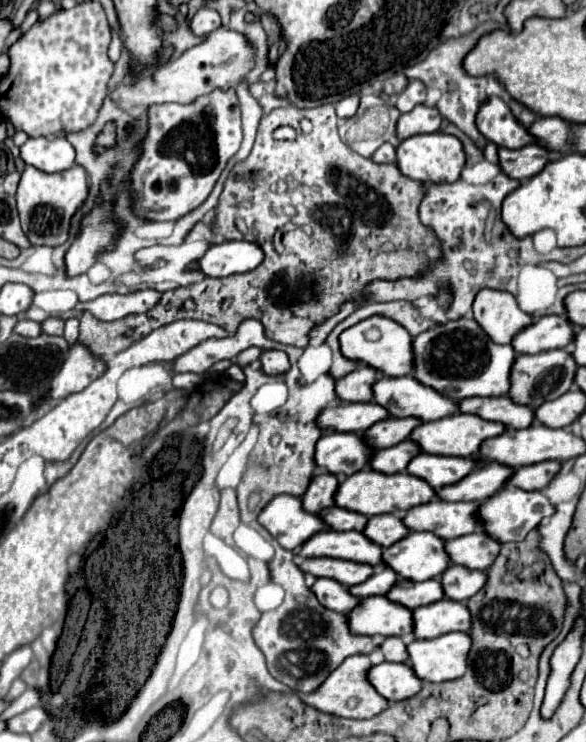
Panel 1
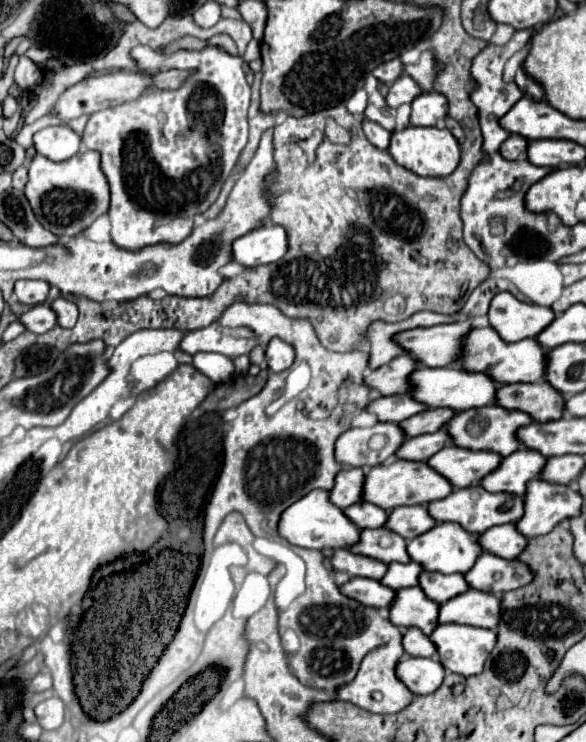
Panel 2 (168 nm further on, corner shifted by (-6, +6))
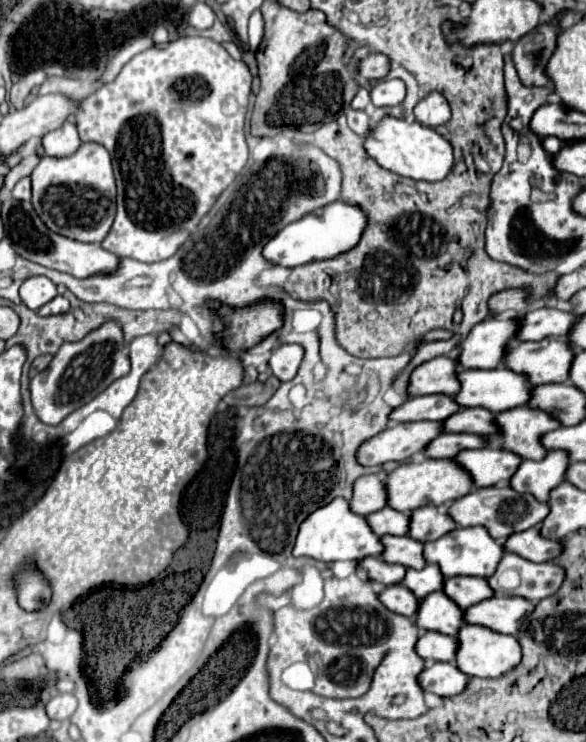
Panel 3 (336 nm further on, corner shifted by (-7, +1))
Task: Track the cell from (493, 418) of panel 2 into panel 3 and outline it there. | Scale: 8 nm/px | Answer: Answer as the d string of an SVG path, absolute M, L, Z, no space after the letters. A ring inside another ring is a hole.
M528 405L508 409L496 415L496 423L502 429L504 449L518 453L522 459L542 461L548 451L542 447L542 437L548 431L560 427L560 421L542 409L532 409Z

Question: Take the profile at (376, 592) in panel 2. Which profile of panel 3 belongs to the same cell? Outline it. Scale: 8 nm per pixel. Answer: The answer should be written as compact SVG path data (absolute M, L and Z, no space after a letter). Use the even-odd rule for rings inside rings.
M390 585L386 591L382 591L380 601L394 613L406 615L406 617L414 617L416 609L420 605L420 599L404 585Z

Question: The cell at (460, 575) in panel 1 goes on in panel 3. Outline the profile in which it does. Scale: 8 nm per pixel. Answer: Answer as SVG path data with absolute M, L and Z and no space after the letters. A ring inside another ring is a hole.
M506 553L502 563L498 565L496 573L488 579L494 593L496 595L520 595L524 599L530 599L530 601L542 601L544 597L550 597L552 593L556 593L564 581L564 567L552 563L552 561L546 561L546 563L534 563L534 561L528 561L516 553ZM506 569L514 569L520 577L520 585L512 591L506 591L502 585L500 585L500 575L506 571Z

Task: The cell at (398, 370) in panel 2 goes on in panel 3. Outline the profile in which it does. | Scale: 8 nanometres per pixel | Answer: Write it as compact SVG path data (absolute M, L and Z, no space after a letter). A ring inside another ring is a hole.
M436 357L420 365L410 379L410 395L456 395L460 391L460 381L456 377L458 361L452 357Z

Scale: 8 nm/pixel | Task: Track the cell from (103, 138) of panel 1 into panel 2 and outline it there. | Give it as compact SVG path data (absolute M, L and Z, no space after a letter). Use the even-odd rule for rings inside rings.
M137 46L131 56L137 60L141 72L149 74L169 68L197 70L179 90L147 90L133 102L91 114L83 132L85 146L101 154L101 168L109 182L111 238L121 248L139 250L157 242L175 244L185 240L193 230L193 216L197 212L205 212L217 198L247 144L251 86L245 80L243 58L231 56L217 46L207 46L203 50L177 50L173 54L157 54L147 46Z

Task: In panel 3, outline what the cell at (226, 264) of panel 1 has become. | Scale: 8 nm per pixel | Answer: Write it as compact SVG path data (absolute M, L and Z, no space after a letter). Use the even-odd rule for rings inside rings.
M334 201L324 205L320 213L310 213L286 225L272 241L266 243L264 257L282 267L298 267L298 265L306 265L308 261L332 259L356 247L356 241L360 241L360 233L364 233L364 225L368 225L368 217L364 217L364 209L360 209L358 205L348 205L346 201Z

